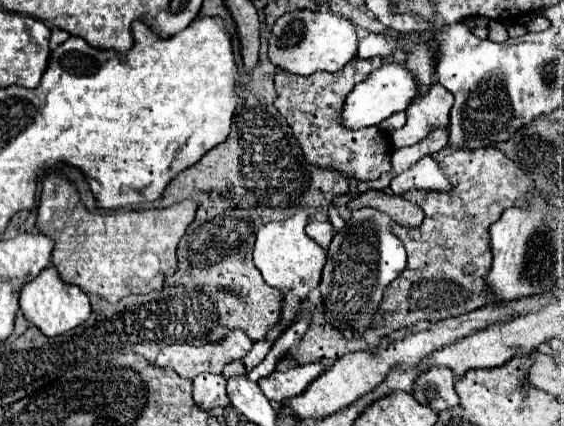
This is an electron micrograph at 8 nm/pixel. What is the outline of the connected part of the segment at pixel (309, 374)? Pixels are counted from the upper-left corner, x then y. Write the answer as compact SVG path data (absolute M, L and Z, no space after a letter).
M308 363L300 365L300 369L292 367L288 371L274 371L268 377L262 377L258 385L270 401L282 403L284 399L300 395L322 373L322 369L320 363Z

